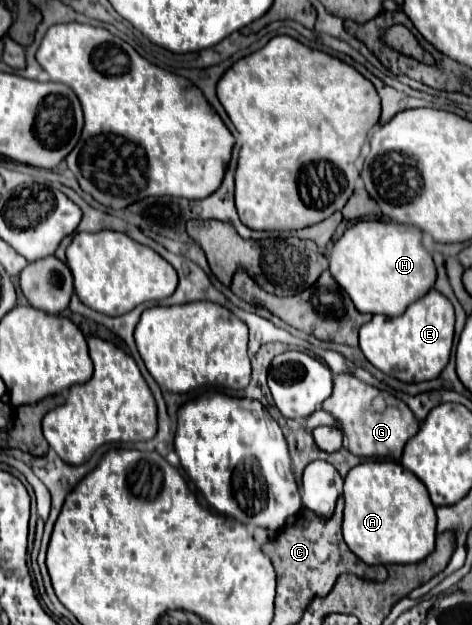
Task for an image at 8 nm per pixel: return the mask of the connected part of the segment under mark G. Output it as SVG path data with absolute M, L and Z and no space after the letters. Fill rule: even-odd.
M351 373L333 375L333 381L335 381L333 395L327 401L323 401L321 409L331 413L337 419L337 423L343 431L343 437L345 437L345 447L357 457L401 459L405 443L419 431L419 423L417 423L415 415L411 413L411 409L403 401L375 389L373 385L367 385L365 381L357 379ZM379 395L385 399L383 411L377 411L373 405L375 397L379 397Z

